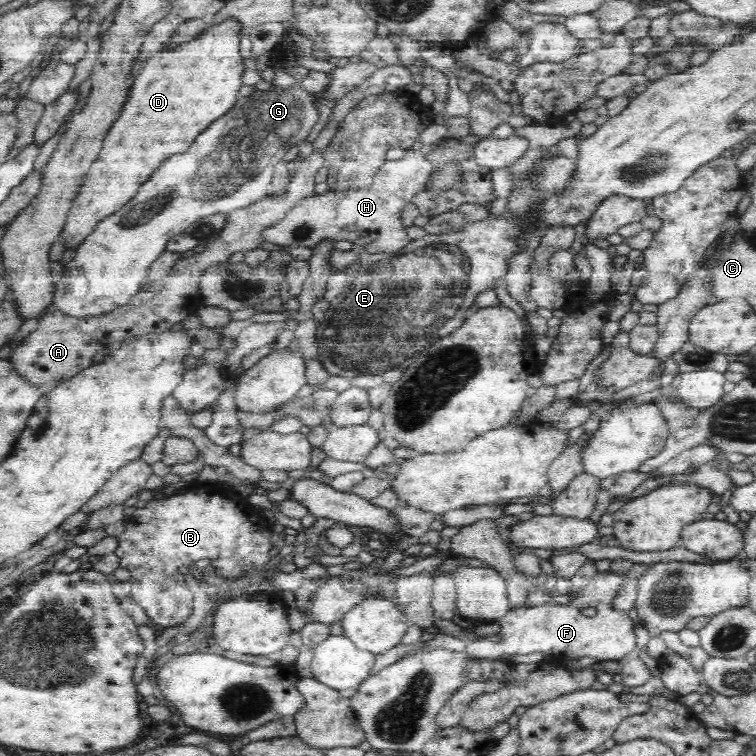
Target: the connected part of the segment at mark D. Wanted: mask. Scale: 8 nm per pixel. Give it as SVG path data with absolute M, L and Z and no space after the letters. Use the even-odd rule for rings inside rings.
M234 20L211 25L198 37L198 40L182 44L176 50L160 52L158 56L152 56L142 66L118 120L114 122L114 126L110 128L104 140L98 160L92 164L90 172L86 174L84 183L79 188L79 193L72 201L64 228L58 236L58 240L66 250L69 248L76 250L98 223L121 210L122 206L126 206L137 195L140 186L152 176L154 170L160 168L160 164L166 158L186 152L192 140L202 132L202 128L206 128L206 124L210 124L210 120L216 120L218 116L226 114L232 108L236 98L239 98L236 94L243 86L241 76L244 72L244 64L239 49L239 35L242 32Z

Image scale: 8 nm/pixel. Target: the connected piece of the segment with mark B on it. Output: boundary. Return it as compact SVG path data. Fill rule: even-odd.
M180 491L162 499L146 501L143 508L129 517L124 531L117 536L118 546L114 555L118 557L120 568L130 570L130 594L142 606L154 623L167 628L175 627L186 621L192 614L193 596L184 578L184 564L210 558L215 573L221 577L237 580L243 571L259 568L268 562L268 550L272 548L270 521L241 499L237 492L200 493Z

